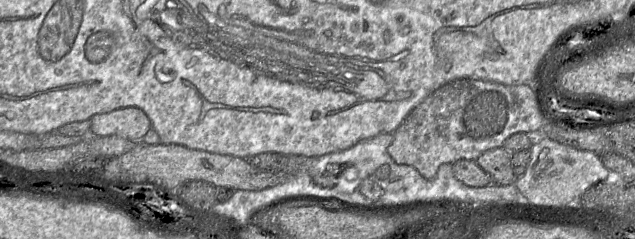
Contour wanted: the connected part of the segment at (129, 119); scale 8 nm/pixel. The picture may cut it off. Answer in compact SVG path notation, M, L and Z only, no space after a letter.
M125 107L96 114L89 120L90 136L118 135L131 141L142 141L152 128L149 117L138 107Z

